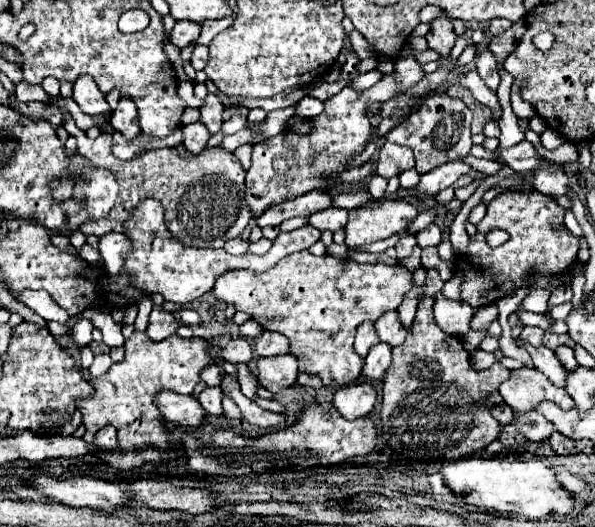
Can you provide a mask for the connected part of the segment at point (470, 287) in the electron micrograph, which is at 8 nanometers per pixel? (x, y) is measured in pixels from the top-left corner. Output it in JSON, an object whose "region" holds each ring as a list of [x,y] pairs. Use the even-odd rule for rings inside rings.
{"region":[[[503,191],[503,193],[499,193],[487,205],[487,215],[477,225],[477,235],[471,239],[467,253],[457,255],[457,259],[455,259],[455,269],[463,271],[463,275],[465,275],[465,283],[461,287],[461,299],[477,309],[481,305],[487,305],[487,303],[501,299],[503,295],[511,295],[519,287],[525,287],[525,277],[529,273],[535,273],[535,271],[539,271],[539,273],[563,273],[563,271],[567,271],[577,261],[579,239],[565,227],[563,215],[565,215],[563,207],[559,207],[553,199],[549,199],[537,191],[533,191],[533,193]],[[493,229],[503,229],[509,233],[509,241],[499,247],[501,253],[497,253],[497,247],[487,245],[485,235]]]}

